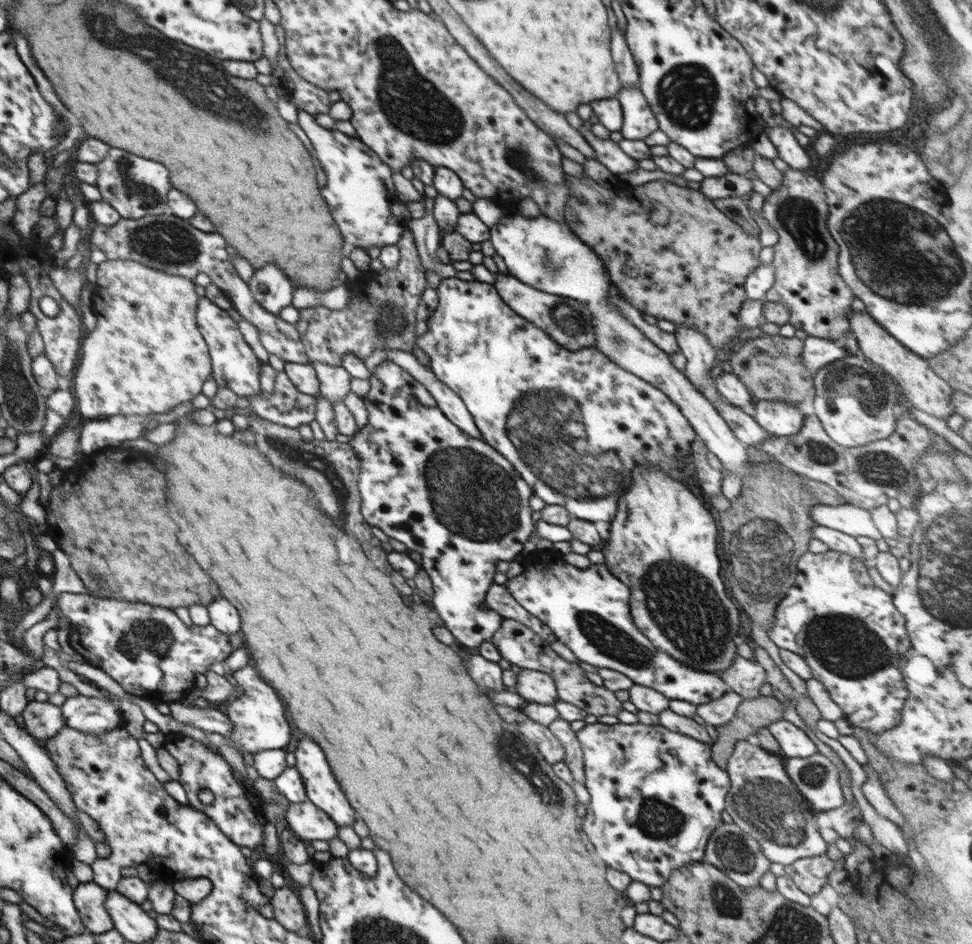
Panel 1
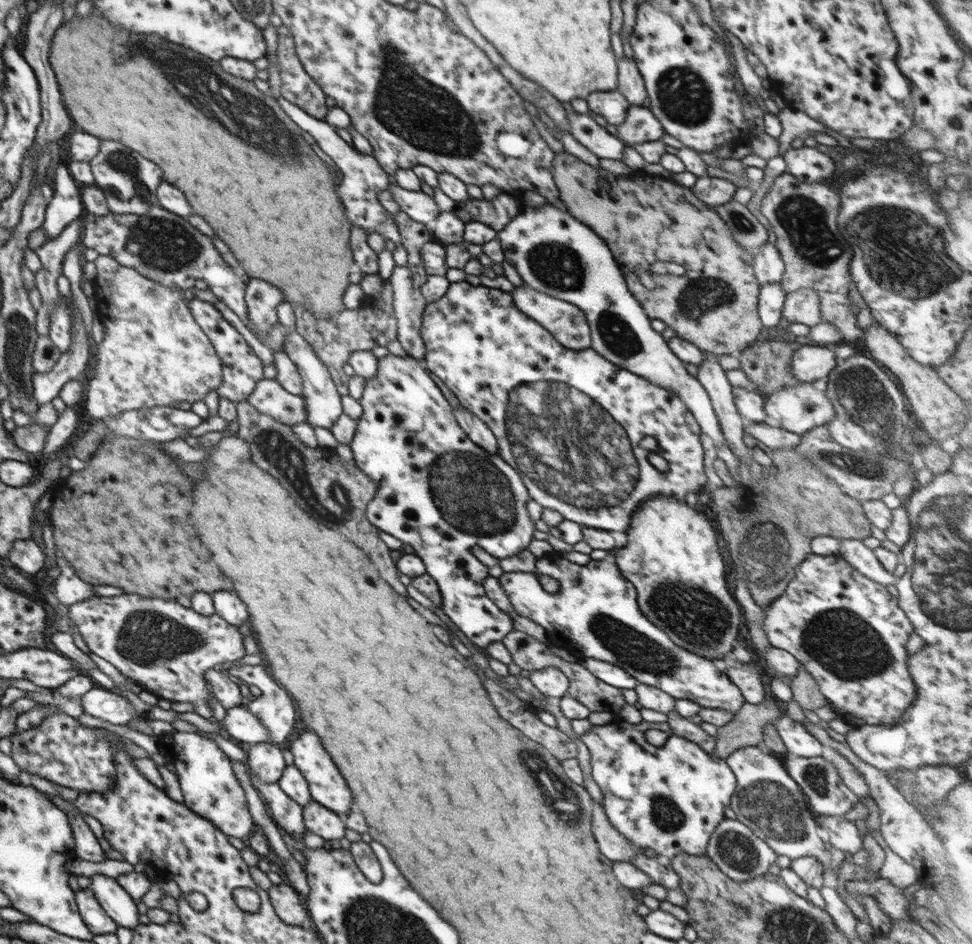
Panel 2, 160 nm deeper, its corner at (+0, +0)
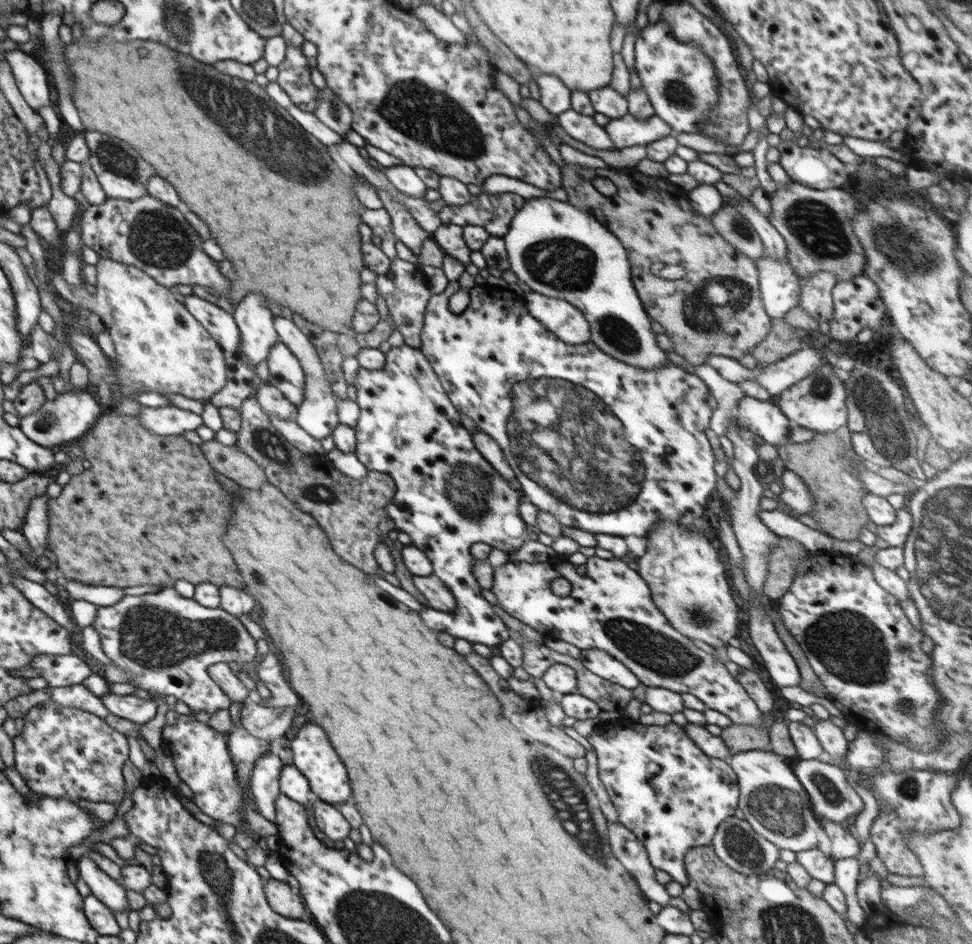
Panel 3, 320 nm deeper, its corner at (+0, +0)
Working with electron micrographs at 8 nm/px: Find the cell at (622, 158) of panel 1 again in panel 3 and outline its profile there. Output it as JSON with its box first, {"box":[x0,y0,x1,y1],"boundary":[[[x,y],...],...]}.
{"box":[557,108,614,150],"boundary":[[[570,108],[557,115],[557,118],[564,132],[574,140],[579,140],[598,150],[614,149],[605,127],[598,125],[593,117],[580,114]]]}

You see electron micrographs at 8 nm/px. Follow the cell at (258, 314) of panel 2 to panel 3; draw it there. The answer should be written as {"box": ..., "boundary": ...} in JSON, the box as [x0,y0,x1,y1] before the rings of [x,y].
{"box":[233,293,279,364],"boundary":[[[248,293],[235,310],[233,317],[242,339],[239,351],[250,364],[266,361],[269,350],[279,342],[274,314],[267,308],[266,298],[262,294]]]}

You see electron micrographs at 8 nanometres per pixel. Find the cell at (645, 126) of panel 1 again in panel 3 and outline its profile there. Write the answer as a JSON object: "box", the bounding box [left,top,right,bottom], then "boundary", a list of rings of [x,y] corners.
{"box":[605,114,674,149],"boundary":[[[625,114],[620,118],[610,119],[605,126],[615,149],[628,148],[635,144],[647,145],[674,134],[673,128],[655,114],[650,118],[636,118],[633,114]]]}

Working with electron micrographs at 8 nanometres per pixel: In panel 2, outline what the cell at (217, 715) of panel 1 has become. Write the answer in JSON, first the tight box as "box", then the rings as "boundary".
{"box":[221,704,270,746],"boundary":[[[244,704],[227,709],[221,725],[224,735],[240,744],[251,746],[270,743],[269,730],[265,729],[261,720]]]}

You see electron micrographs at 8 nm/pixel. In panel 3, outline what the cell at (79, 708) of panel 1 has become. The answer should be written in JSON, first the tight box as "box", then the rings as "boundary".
{"box":[101,692,158,724],"boundary":[[[109,692],[101,700],[112,714],[131,720],[136,724],[147,723],[157,713],[158,701],[154,697],[152,699],[142,699],[136,695],[118,696]]]}

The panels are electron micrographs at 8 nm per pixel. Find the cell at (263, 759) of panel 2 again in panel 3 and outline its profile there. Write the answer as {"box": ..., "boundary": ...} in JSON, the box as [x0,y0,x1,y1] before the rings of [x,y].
{"box":[250,751,285,824],"boundary":[[[268,751],[260,755],[254,762],[254,769],[250,776],[250,790],[258,813],[269,822],[275,824],[276,806],[274,801],[280,796],[279,778],[285,767],[277,751]]]}

